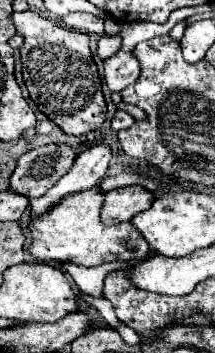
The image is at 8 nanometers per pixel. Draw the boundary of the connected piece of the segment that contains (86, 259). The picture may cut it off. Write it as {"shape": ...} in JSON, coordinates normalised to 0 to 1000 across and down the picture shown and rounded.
{"shape":[[[465,527],[363,555],[307,555],[307,567],[260,578],[233,601],[214,601],[214,612],[140,629],[130,652],[149,663],[149,691],[130,714],[195,742],[335,742],[363,754],[456,754],[474,742],[530,737],[679,737],[698,725],[698,691],[670,680],[670,669],[605,629],[540,640],[474,635],[474,578],[484,544]]]}

